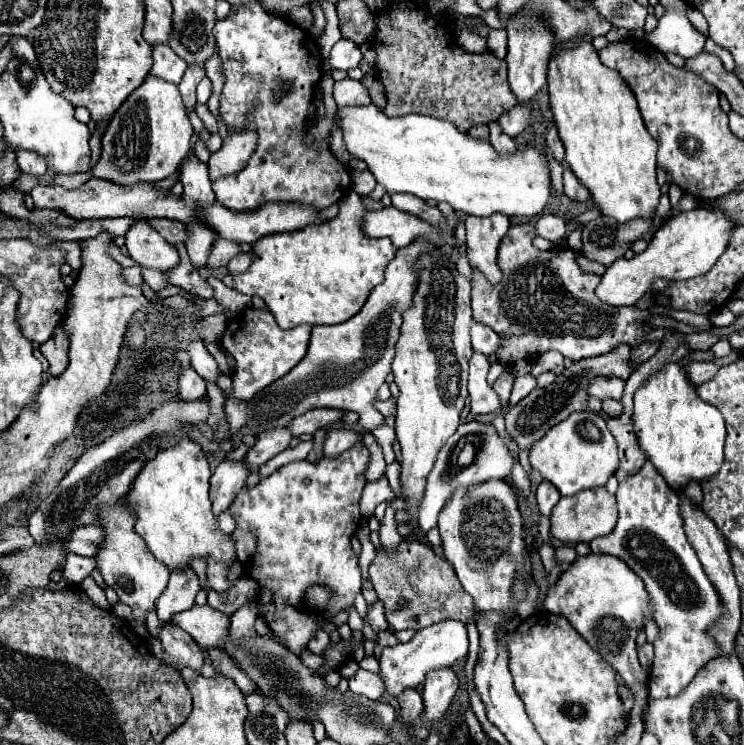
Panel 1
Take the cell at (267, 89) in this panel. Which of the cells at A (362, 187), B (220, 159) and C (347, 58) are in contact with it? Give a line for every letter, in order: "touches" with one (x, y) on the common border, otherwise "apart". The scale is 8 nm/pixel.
A: touches (351, 179)
B: touches (251, 153)
C: touches (322, 64)

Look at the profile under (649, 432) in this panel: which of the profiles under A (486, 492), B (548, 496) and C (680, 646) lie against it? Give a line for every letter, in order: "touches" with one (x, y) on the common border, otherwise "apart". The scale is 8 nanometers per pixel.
A: apart
B: apart
C: touches (660, 474)

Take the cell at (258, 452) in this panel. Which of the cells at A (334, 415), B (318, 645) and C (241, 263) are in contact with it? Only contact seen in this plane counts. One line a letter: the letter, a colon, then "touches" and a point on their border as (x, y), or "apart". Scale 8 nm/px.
A: touches (291, 430)
B: apart
C: apart

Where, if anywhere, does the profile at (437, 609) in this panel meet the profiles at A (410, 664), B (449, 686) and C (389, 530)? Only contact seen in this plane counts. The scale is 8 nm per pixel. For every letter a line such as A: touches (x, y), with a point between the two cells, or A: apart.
A: touches (442, 620)
B: apart
C: touches (392, 548)

